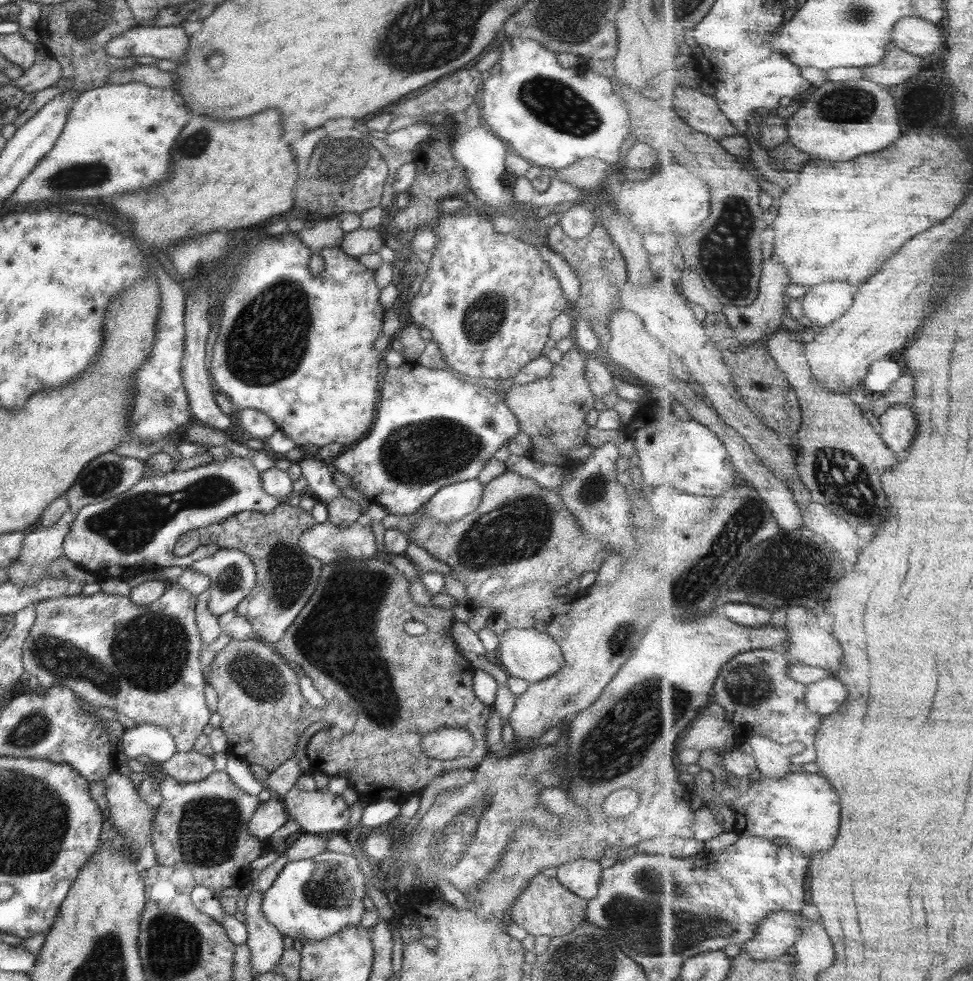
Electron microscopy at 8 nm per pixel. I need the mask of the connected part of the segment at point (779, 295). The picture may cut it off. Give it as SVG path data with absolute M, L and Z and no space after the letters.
M771 242L762 244L762 252L764 253L764 261L762 264L762 280L760 281L760 293L755 302L748 307L737 307L729 305L722 310L727 321L733 329L733 335L743 343L742 349L761 341L763 336L771 334L778 330L779 326L783 324L783 318L790 316L788 310L788 301L791 299L787 296L787 286L791 284L789 280L789 272L787 268L783 268L784 264L775 253L775 248Z

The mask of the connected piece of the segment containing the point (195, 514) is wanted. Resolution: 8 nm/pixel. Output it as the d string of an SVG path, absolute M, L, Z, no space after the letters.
M227 456L223 462L211 461L185 471L171 470L167 474L151 474L139 479L130 490L80 508L73 517L68 533L62 542L62 554L81 569L89 572L101 570L105 578L128 580L138 570L151 570L157 567L180 566L187 568L192 562L210 556L219 547L216 544L197 546L183 556L175 556L173 550L179 536L191 529L211 524L221 524L241 511L259 512L269 515L278 506L277 499L269 496L260 481L260 472L255 470L249 458Z

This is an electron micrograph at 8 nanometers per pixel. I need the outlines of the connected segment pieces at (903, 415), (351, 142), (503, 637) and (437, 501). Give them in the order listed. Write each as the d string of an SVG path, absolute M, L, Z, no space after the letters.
M896 404L889 407L885 412L876 420L883 440L887 442L887 446L893 452L909 450L915 436L917 436L915 410L909 404Z
M339 130L333 134L326 134L312 148L309 158L305 162L307 168L299 174L299 180L295 182L294 198L295 206L319 216L337 216L343 212L361 215L365 210L379 206L381 190L385 186L387 178L387 165L379 153L369 144L369 138L355 130Z
M507 628L503 630L498 636L498 647L495 650L495 662L500 665L500 667L513 678L519 678L528 682L528 684L539 682L555 674L564 663L564 658L562 657L562 652L560 648L555 644L555 641L544 632L539 633L535 631L534 628Z
M477 479L462 480L440 488L424 504L425 515L439 522L459 520L475 511L482 495L483 484Z

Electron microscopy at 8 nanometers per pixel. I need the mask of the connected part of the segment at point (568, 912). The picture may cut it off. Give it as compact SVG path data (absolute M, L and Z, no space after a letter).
M537 873L530 877L527 886L522 888L518 895L515 895L506 914L508 914L510 922L525 930L527 935L548 936L552 939L571 932L583 923L586 904L586 900L569 892L557 882L554 876L547 878L541 873Z

